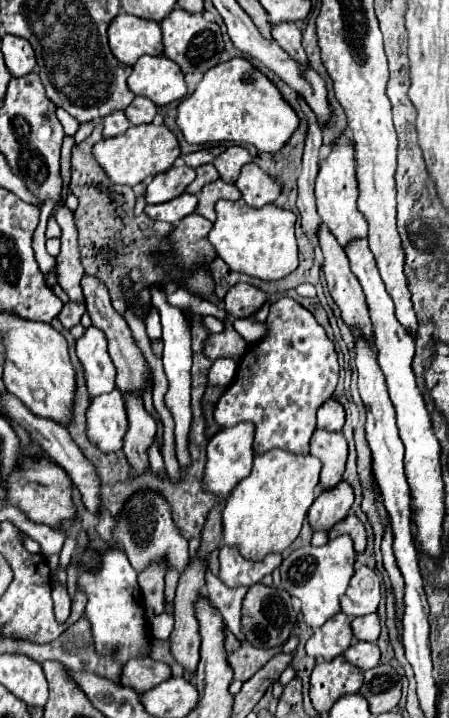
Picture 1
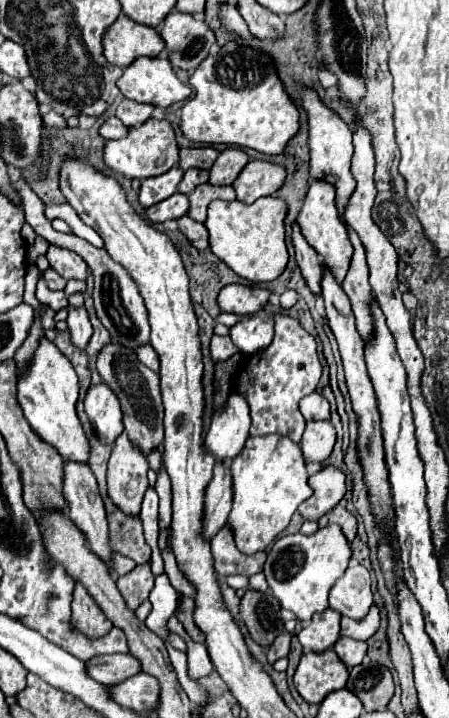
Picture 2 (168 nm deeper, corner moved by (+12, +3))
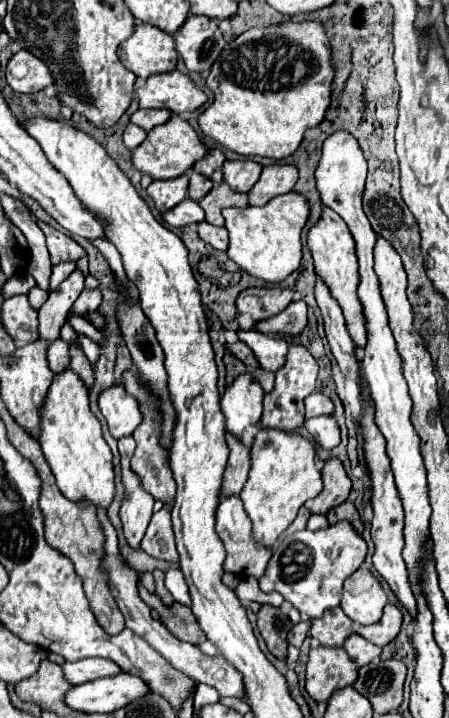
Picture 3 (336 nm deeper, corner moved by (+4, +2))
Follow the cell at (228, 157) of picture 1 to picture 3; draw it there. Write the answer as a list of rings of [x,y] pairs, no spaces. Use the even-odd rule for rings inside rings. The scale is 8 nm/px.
[[[226,161],[224,163],[224,181],[240,193],[248,193],[250,187],[258,181],[262,165],[256,161]]]

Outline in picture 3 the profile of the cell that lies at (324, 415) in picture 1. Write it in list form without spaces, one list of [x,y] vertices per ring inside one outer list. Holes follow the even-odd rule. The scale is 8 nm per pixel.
[[[322,393],[308,395],[308,399],[304,401],[304,405],[306,405],[306,419],[318,417],[318,415],[332,415],[334,413],[332,401],[326,395],[322,395]]]

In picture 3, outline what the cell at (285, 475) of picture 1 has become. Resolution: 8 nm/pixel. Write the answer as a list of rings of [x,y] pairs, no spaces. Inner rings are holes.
[[[262,429],[250,449],[250,473],[240,493],[244,509],[254,523],[252,537],[262,547],[272,547],[274,541],[296,519],[298,509],[306,499],[322,491],[320,471],[316,467],[316,453],[312,441],[298,433],[284,433],[276,429]]]

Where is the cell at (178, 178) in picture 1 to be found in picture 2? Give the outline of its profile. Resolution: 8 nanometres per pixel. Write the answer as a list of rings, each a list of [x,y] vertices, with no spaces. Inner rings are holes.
[[[174,166],[172,170],[168,170],[162,176],[154,176],[148,180],[142,180],[140,186],[140,204],[144,208],[150,208],[152,204],[158,204],[162,200],[166,200],[168,196],[172,196],[176,192],[176,186],[182,180],[182,170],[178,166]]]

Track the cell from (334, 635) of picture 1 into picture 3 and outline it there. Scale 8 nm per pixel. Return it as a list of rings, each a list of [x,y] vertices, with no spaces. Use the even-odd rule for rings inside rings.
[[[334,607],[312,623],[310,635],[324,647],[342,647],[354,629],[356,625],[352,623],[352,619],[348,619],[344,611],[340,611],[340,607]]]

